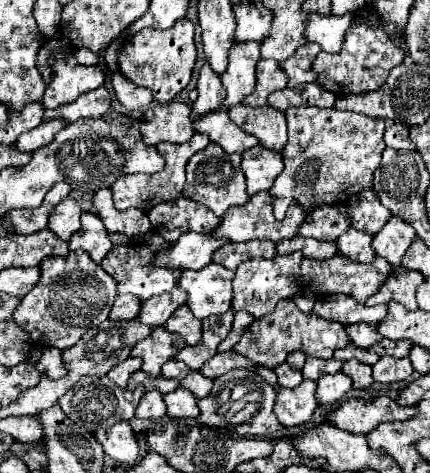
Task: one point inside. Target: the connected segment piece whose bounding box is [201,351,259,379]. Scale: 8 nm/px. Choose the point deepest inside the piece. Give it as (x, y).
(222, 362)

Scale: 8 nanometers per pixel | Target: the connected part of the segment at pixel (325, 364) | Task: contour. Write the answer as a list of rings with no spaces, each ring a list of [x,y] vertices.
[[[307,357],[305,367],[303,367],[303,377],[317,381],[325,373],[337,373],[337,371],[341,371],[341,365],[343,365],[343,361],[337,361],[337,359],[325,361],[325,359]]]

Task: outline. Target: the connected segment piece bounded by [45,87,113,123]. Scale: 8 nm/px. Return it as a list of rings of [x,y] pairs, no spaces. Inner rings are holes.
[[[99,87],[93,93],[85,93],[77,97],[77,101],[61,105],[55,111],[45,113],[45,121],[51,117],[63,117],[67,123],[79,121],[79,119],[97,119],[103,117],[111,107],[111,93],[107,87]]]

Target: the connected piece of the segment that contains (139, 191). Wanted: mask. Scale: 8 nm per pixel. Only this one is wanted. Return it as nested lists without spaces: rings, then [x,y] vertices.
[[[195,133],[191,137],[191,141],[187,143],[181,143],[181,145],[175,145],[175,143],[161,143],[157,145],[161,157],[165,159],[165,167],[163,171],[159,173],[153,173],[153,175],[125,175],[125,177],[119,177],[115,181],[115,185],[111,187],[113,191],[113,201],[115,201],[115,209],[119,211],[125,211],[125,209],[141,209],[141,211],[149,211],[151,207],[155,207],[157,203],[163,203],[163,201],[173,201],[175,197],[181,195],[183,191],[183,185],[185,185],[185,165],[187,161],[201,149],[205,149],[209,145],[209,137],[205,137],[203,133]]]

